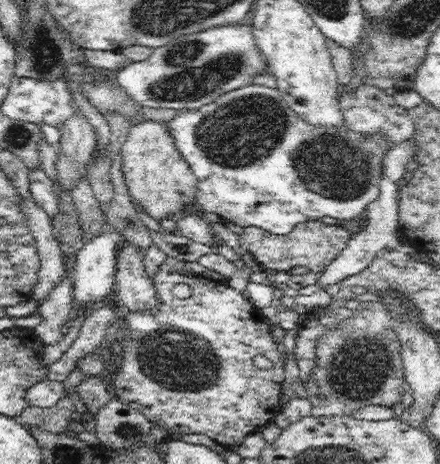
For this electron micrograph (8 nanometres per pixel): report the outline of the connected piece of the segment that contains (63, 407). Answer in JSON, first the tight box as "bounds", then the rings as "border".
{"bounds":[18,392,75,433],"border":[[[68,392],[59,399],[54,407],[42,408],[28,405],[18,417],[23,426],[33,429],[42,429],[53,433],[67,431],[71,413],[75,411],[73,401],[68,397]]]}

